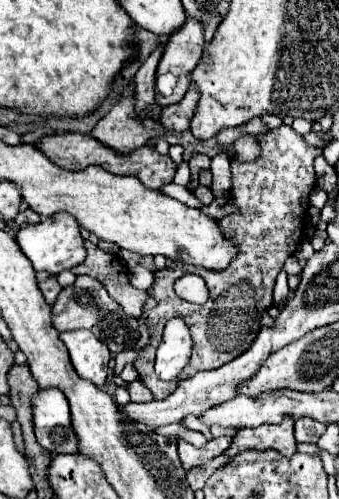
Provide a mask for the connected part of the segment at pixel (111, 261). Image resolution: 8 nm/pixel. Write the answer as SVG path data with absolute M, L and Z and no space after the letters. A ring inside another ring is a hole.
M86 240L86 250L88 250L86 260L82 264L74 266L72 272L76 276L88 274L92 278L98 278L104 284L104 288L108 290L108 294L124 308L126 314L140 318L142 304L146 302L148 294L132 288L124 264L114 254L100 250L90 240Z

